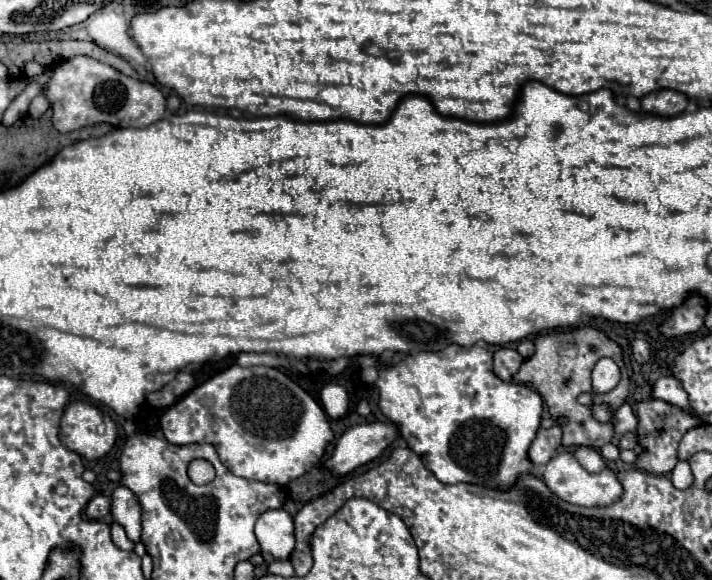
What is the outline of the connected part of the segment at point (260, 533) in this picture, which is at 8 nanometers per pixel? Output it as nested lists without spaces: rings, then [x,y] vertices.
[[[281,508],[263,512],[255,524],[255,536],[261,544],[261,554],[267,564],[289,558],[295,546],[291,514]]]

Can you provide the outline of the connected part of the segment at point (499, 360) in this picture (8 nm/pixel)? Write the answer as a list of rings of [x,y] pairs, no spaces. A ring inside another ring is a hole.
[[[501,348],[495,352],[495,374],[503,382],[511,382],[513,374],[519,370],[523,358],[513,348]]]

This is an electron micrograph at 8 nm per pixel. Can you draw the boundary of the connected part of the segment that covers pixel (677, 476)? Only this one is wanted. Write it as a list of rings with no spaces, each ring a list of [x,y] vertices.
[[[687,461],[677,462],[677,466],[671,472],[671,480],[673,480],[673,486],[679,490],[685,490],[692,485],[693,475]]]

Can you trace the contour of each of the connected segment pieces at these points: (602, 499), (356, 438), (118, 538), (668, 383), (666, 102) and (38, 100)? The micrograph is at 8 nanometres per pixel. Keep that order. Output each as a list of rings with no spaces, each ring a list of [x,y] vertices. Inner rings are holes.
[[[559,452],[557,456],[553,456],[549,460],[549,464],[545,466],[543,472],[543,480],[549,486],[551,492],[555,492],[561,500],[577,504],[577,506],[609,506],[613,502],[617,502],[621,498],[621,484],[615,478],[615,474],[611,470],[603,470],[599,474],[589,474],[571,452]]]
[[[369,422],[351,426],[335,444],[333,454],[323,462],[333,476],[345,476],[351,470],[377,458],[397,436],[391,422]]]
[[[113,522],[111,524],[111,536],[113,536],[113,542],[121,548],[121,550],[133,550],[133,542],[127,538],[127,534],[125,534],[125,528],[121,526],[121,524],[117,524],[117,522]]]
[[[661,376],[651,390],[651,398],[655,400],[663,400],[671,406],[677,406],[681,410],[691,412],[691,406],[687,402],[687,392],[681,388],[681,384],[673,378],[673,376]]]
[[[655,90],[641,100],[641,112],[657,116],[677,116],[687,108],[689,98],[677,90]]]
[[[39,94],[31,100],[31,106],[29,106],[29,116],[41,116],[45,110],[49,108],[49,100],[45,98],[45,94]]]

